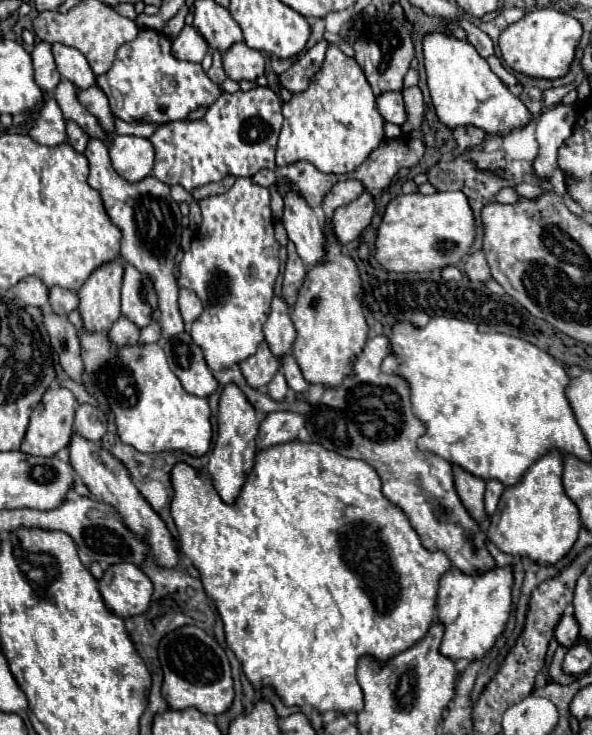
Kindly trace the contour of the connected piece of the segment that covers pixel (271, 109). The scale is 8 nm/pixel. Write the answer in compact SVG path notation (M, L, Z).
M257 87L251 91L223 93L199 121L173 121L161 125L151 143L155 147L155 167L153 175L167 185L183 185L187 191L213 181L221 181L229 175L233 177L253 177L259 169L275 169L275 149L281 133L283 115L281 99L269 87Z

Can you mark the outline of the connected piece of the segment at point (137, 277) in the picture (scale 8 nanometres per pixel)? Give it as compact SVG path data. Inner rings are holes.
M125 265L123 289L121 289L121 313L129 317L139 329L151 323L151 317L157 307L157 297L153 285L147 281L143 273L139 273L133 265Z

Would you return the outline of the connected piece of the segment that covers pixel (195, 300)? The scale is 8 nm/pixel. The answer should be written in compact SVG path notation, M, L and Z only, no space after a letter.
M181 289L179 291L179 309L181 309L181 315L183 315L183 321L185 321L185 327L189 331L191 323L201 315L201 301L199 297L191 291L191 289Z

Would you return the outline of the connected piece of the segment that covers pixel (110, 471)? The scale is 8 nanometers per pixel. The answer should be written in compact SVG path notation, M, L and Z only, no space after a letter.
M77 433L71 435L71 441L69 441L67 449L69 449L69 463L71 463L73 471L83 479L83 483L93 493L93 497L101 499L101 501L105 501L109 505L113 505L119 511L121 519L125 521L125 525L131 531L135 531L137 535L145 535L149 539L149 543L151 543L151 555L157 557L159 565L163 565L163 567L177 565L177 551L173 549L169 529L165 527L165 523L159 517L159 513L153 511L151 505L143 499L143 495L139 493L137 485L133 483L127 467L117 457L113 457L101 443L85 441Z

